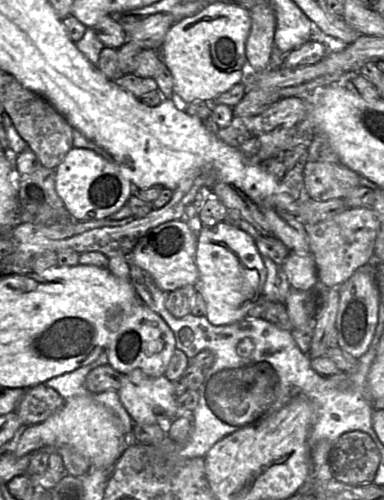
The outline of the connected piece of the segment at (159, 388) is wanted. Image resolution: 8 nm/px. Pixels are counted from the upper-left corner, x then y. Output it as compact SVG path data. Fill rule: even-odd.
M140 369L122 375L121 387L117 391L120 401L134 423L159 424L166 433L175 419L176 397L174 387L164 375L150 377Z

